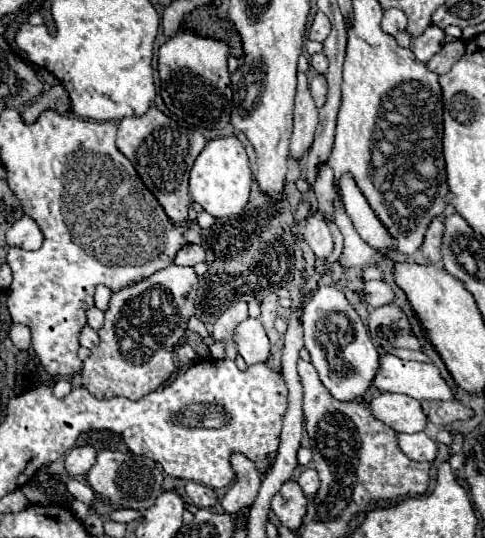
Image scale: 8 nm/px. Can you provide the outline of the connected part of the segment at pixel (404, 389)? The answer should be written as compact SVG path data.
M393 355L379 357L379 371L373 379L373 385L379 391L403 393L417 401L423 399L453 399L451 389L445 385L437 367L431 363L403 361Z

